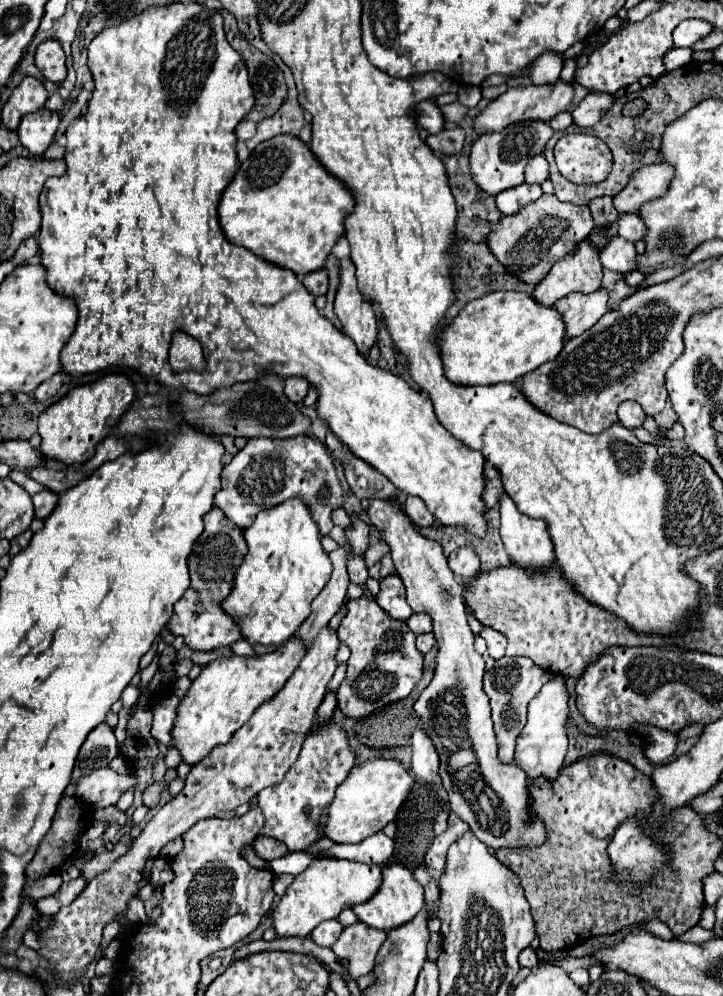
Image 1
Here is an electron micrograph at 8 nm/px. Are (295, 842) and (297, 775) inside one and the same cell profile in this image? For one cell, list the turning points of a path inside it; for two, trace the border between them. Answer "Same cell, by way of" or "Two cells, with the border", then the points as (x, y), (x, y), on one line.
Same cell, by way of (294, 810)

